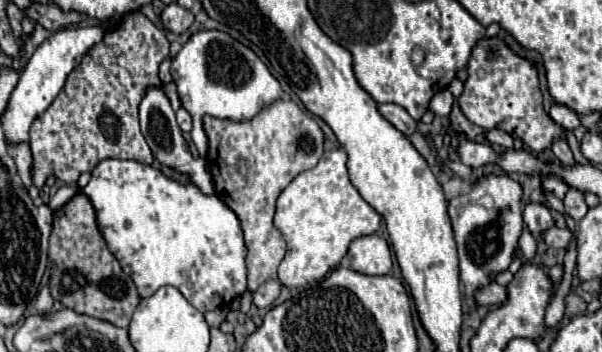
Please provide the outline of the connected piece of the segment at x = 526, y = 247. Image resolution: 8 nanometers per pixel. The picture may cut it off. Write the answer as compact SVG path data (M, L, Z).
M526 228L519 239L519 247L526 259L531 259L536 253L537 243Z

